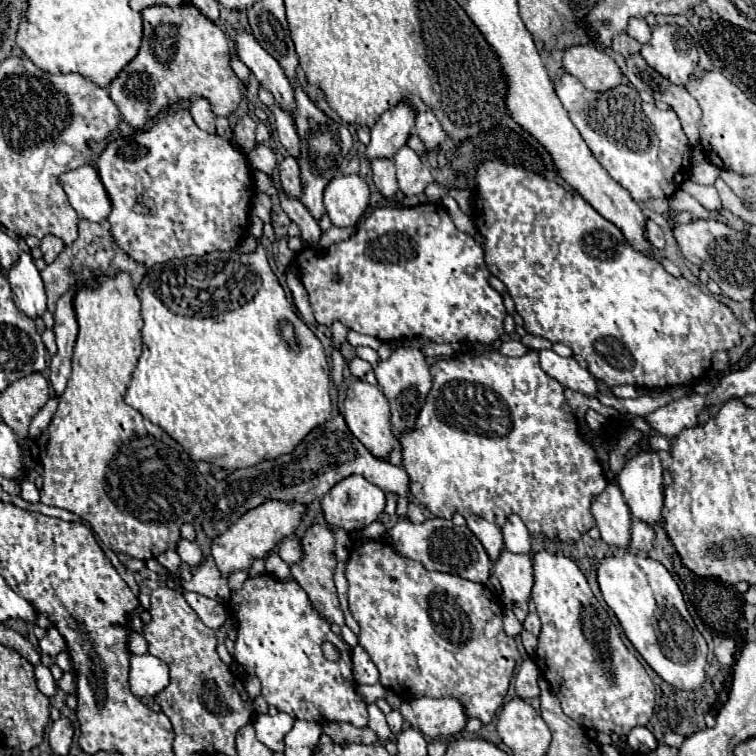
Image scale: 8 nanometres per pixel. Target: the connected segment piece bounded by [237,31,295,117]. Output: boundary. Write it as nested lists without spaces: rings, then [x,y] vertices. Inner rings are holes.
[[[237,33],[237,55],[253,71],[257,81],[273,95],[275,105],[293,117],[295,113],[295,91],[283,71],[283,67],[255,41],[253,35]]]

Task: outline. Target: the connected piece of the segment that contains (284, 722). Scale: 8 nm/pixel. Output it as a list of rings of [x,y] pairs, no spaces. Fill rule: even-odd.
[[[277,713],[277,715],[257,715],[253,721],[255,735],[257,739],[267,745],[271,751],[283,753],[283,737],[285,733],[293,727],[295,719],[289,717],[287,713]]]

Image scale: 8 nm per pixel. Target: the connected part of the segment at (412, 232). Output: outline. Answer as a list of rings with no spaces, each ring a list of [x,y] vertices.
[[[437,203],[406,208],[377,207],[359,221],[359,233],[351,239],[329,247],[323,255],[307,247],[297,255],[297,265],[301,269],[301,283],[309,293],[313,315],[323,325],[341,321],[345,327],[387,343],[425,337],[435,343],[477,341],[491,345],[505,333],[503,319],[507,311],[503,297],[489,283],[491,273],[483,261],[481,243],[457,231],[451,217]]]

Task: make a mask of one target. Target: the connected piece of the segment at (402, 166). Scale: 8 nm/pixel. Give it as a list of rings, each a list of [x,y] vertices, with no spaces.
[[[407,145],[397,151],[397,155],[395,155],[395,165],[397,165],[399,189],[401,189],[407,197],[423,193],[425,187],[427,187],[429,183],[433,183],[431,171],[421,163],[421,157],[419,157],[413,149],[409,149]]]

